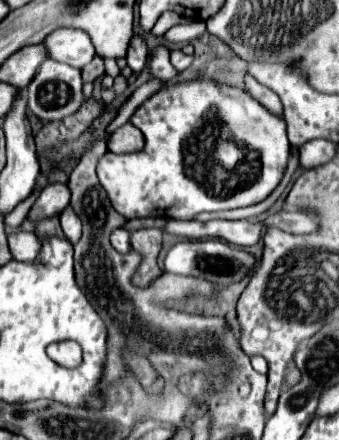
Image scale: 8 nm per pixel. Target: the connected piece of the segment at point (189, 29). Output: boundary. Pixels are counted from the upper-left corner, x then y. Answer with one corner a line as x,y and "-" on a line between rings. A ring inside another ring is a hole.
192,22
192,24
184,24
184,26
172,26
164,38
168,42
192,42
194,38
198,38
204,32
204,24
202,22

